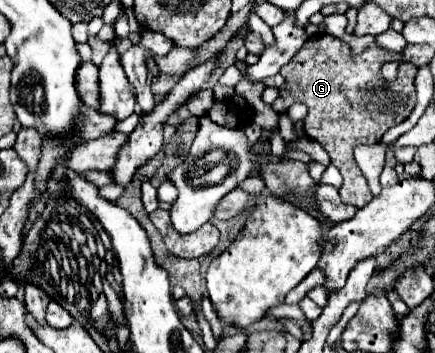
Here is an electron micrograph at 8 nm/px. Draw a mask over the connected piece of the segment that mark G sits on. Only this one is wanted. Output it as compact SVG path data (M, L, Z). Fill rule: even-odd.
M312 36L304 42L302 50L290 60L290 64L286 64L280 74L284 76L284 84L280 86L280 96L278 100L272 104L272 108L276 112L284 112L288 110L292 104L302 102L308 106L308 116L304 118L304 132L306 136L310 136L312 140L320 142L322 148L328 152L332 164L342 172L344 184L340 188L340 198L344 204L356 206L356 208L364 208L370 200L370 188L366 184L364 174L360 172L356 160L354 160L354 148L358 144L374 144L380 142L380 138L384 136L384 132L400 122L404 122L404 118L410 116L410 112L416 106L416 88L414 88L414 76L416 76L416 66L412 64L404 64L400 62L400 54L398 52L390 52L380 48L376 42L372 42L362 54L352 56L350 46L344 40L332 38L332 36ZM384 62L398 62L398 76L394 80L386 80L382 76L382 64Z

